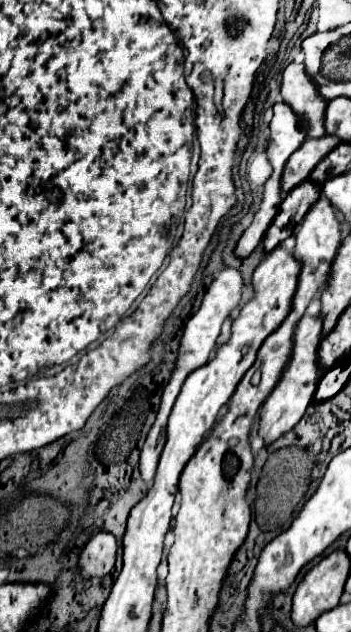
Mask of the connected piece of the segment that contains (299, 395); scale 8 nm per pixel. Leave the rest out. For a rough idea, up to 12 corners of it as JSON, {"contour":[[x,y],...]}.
{"contour":[[302,317],[292,359],[260,409],[266,445],[312,403],[322,317]]}

